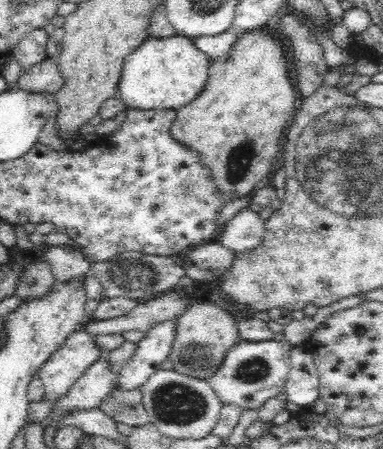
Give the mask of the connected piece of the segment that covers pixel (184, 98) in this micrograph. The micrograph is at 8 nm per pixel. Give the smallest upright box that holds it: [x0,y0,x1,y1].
[117,37,212,113]

